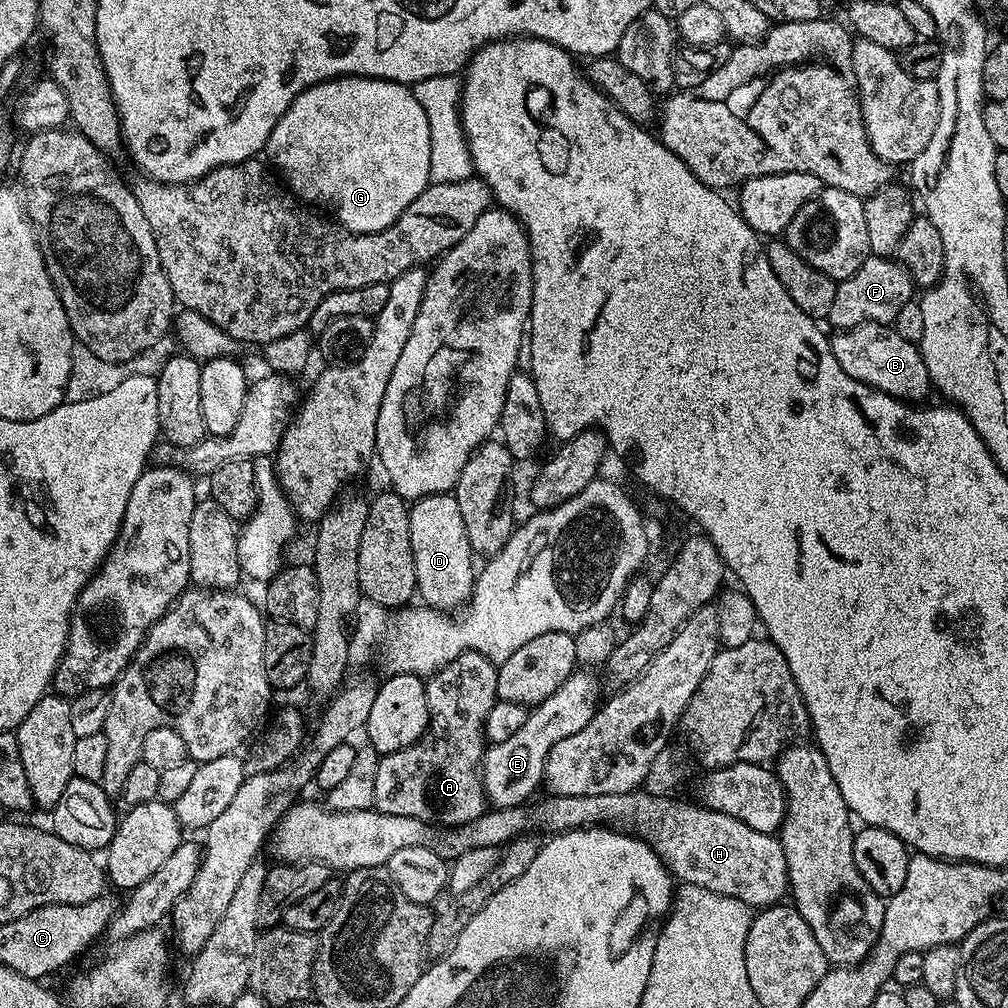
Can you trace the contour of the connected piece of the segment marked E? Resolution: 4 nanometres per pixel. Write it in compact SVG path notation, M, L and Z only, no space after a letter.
M577 670L570 678L566 678L566 682L562 682L562 686L554 690L554 694L550 694L550 698L546 698L529 711L525 724L507 742L498 742L485 747L480 779L484 781L484 794L492 808L513 808L519 804L529 803L537 795L536 787L544 784L546 758L550 750L554 750L554 742L562 742L562 738L570 738L570 734L578 734L578 730L582 730L582 726L586 726L586 722L592 720L592 715L596 713L598 707L598 699L596 700L598 680L588 672L591 671Z

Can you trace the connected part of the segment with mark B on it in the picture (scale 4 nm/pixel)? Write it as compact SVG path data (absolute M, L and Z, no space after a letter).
M863 324L837 331L835 335L831 337L832 353L834 358L838 358L838 366L842 366L842 370L846 370L850 378L870 386L876 392L885 392L905 402L927 401L924 399L927 398L928 392L933 391L933 386L930 374L926 370L926 362L919 347L911 344L902 334L898 334L895 327L887 324Z

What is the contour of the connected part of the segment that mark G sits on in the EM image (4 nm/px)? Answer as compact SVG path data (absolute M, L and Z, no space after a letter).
M335 76L333 80L323 80L302 90L302 94L298 94L298 98L290 102L286 114L282 114L282 118L276 120L274 130L270 130L266 156L276 163L275 171L279 173L283 183L287 185L297 200L308 206L317 204L320 208L329 208L330 211L336 212L335 223L341 224L343 228L348 228L351 232L372 234L378 230L386 230L386 226L393 224L406 210L406 206L410 206L410 202L414 202L414 198L418 198L418 194L422 194L422 190L428 188L430 183L430 122L426 122L426 110L422 110L415 91L407 84L379 80L373 76Z

